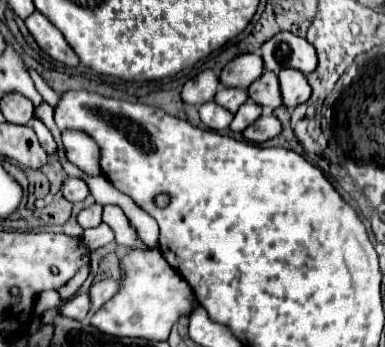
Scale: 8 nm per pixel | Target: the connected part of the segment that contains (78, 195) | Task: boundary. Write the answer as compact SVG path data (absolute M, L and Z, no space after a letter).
M68 176L68 178L62 182L62 196L64 196L68 202L82 202L88 194L90 194L88 184L86 184L84 180L80 180L80 178Z

